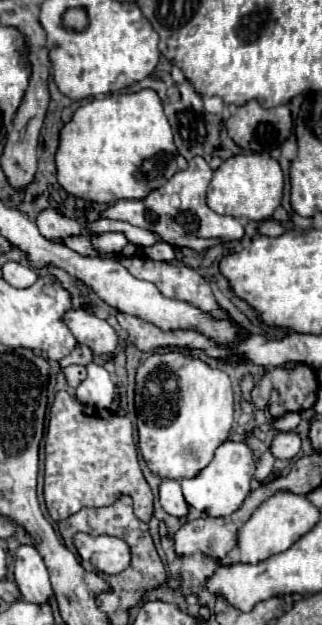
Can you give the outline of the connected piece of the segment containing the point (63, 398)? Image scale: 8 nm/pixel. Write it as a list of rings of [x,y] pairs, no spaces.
[[[65,390],[57,392],[45,442],[45,504],[51,518],[61,522],[85,506],[111,506],[119,494],[131,496],[135,514],[149,522],[153,494],[137,460],[129,418],[89,408]]]

